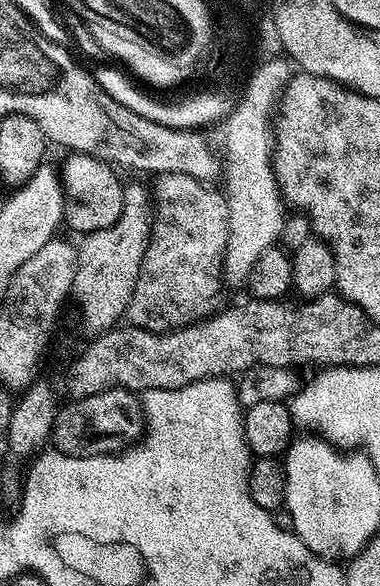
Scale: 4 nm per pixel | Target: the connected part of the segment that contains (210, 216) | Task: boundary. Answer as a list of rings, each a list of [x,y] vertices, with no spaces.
[[[165,172],[158,177],[159,180],[155,184],[155,192],[153,188],[153,231],[147,242],[147,249],[143,254],[141,262],[141,270],[139,277],[135,283],[133,290],[133,298],[127,307],[126,323],[132,328],[144,328],[150,332],[170,332],[177,328],[185,328],[189,324],[196,323],[208,315],[211,303],[215,300],[215,295],[219,292],[219,284],[221,288],[221,277],[223,274],[223,255],[225,254],[225,242],[227,241],[227,198],[222,191],[214,192],[211,188],[206,188],[204,181],[197,176],[189,174],[181,174],[180,172]]]

